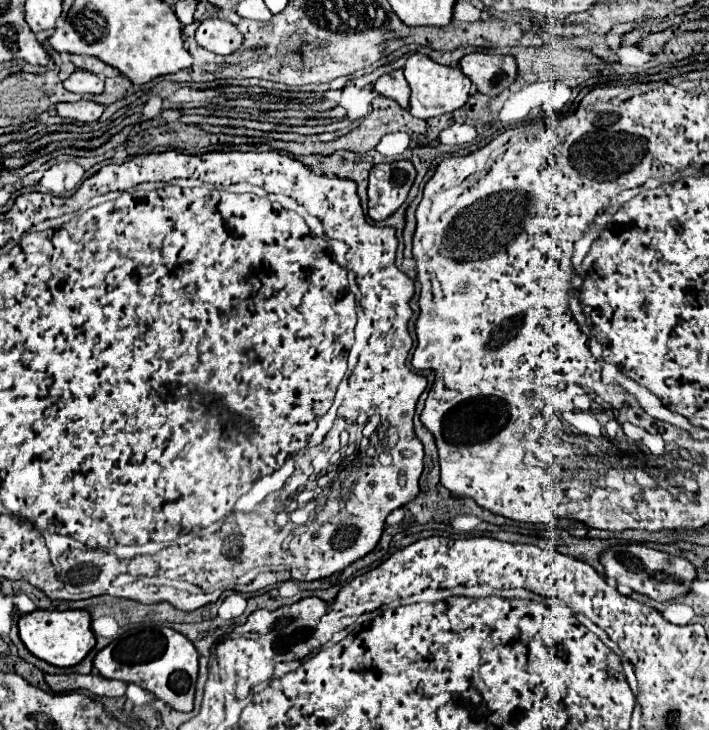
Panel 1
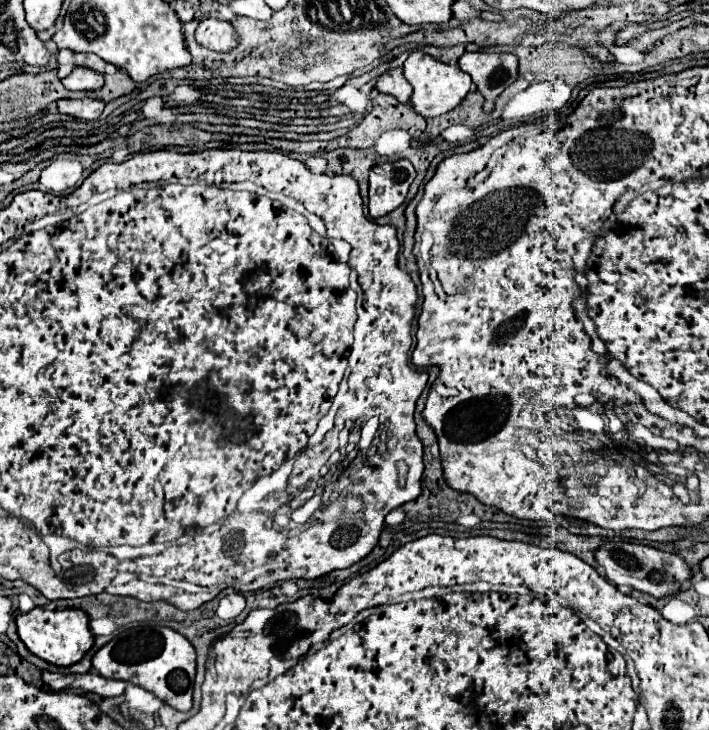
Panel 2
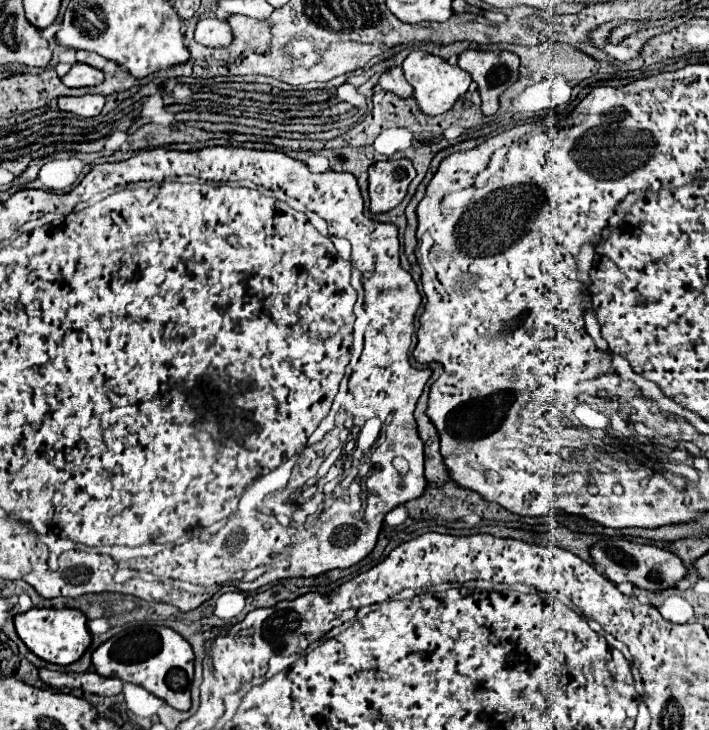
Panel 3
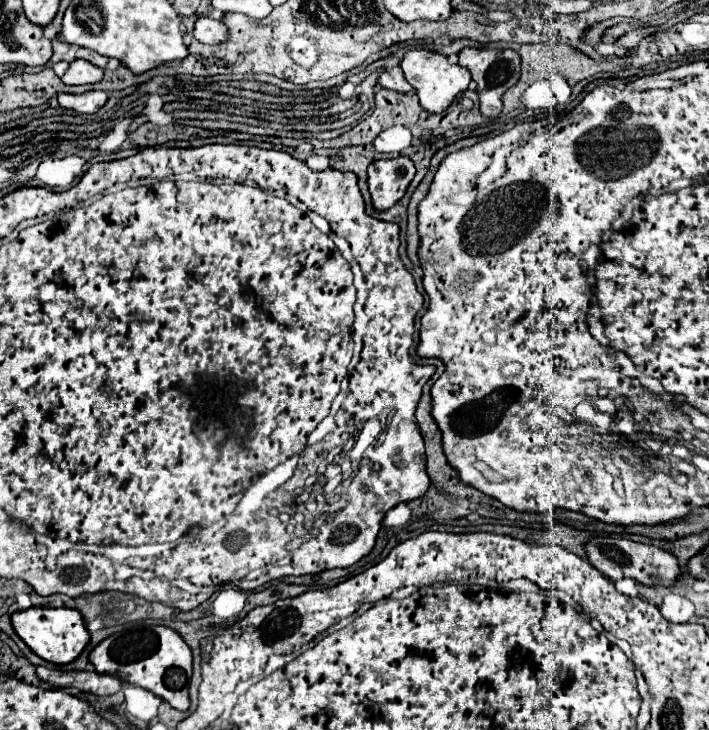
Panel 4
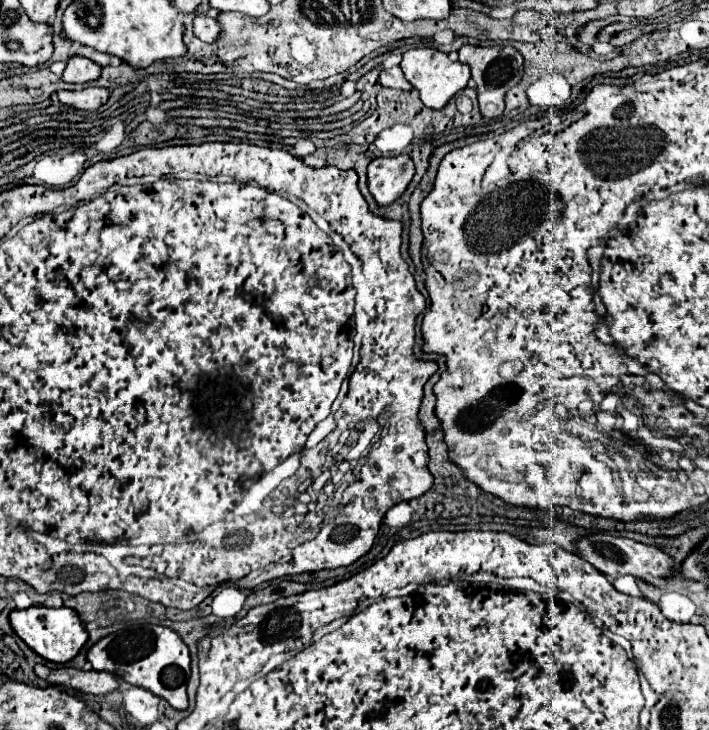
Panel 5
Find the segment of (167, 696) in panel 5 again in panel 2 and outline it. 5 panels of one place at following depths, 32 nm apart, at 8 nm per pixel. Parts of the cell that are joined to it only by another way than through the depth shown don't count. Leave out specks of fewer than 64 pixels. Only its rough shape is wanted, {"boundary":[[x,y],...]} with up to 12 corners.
{"boundary":[[124,628],[94,670],[188,712],[192,644],[172,628]]}

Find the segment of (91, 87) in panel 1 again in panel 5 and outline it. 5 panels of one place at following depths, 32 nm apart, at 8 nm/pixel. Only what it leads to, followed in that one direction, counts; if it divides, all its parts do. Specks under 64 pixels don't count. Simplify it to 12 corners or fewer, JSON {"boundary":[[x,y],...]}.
{"boundary":[[72,56],[62,74],[70,84],[98,80],[102,68]]}

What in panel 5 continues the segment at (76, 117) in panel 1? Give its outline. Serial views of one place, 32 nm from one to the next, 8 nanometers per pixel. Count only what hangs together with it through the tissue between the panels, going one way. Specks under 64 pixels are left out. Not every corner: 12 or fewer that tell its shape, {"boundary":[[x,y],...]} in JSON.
{"boundary":[[106,88],[60,90],[58,100],[76,110],[94,112],[110,96]]}

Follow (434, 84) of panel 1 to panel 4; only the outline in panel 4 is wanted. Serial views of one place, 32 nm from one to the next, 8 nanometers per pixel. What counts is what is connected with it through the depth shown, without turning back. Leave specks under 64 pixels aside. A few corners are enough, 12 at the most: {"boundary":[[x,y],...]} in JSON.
{"boundary":[[430,50],[406,52],[400,66],[420,106],[444,112],[470,72]]}

